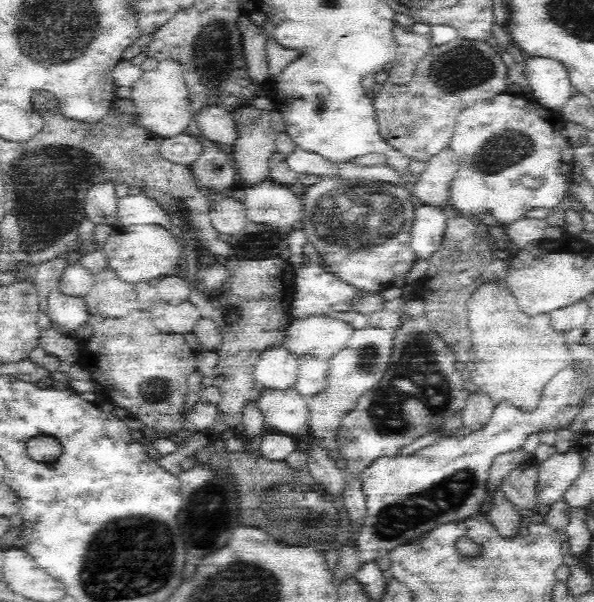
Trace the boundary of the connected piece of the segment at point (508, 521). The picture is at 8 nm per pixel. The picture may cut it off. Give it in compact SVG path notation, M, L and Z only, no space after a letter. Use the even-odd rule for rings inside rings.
M494 492L496 505L488 512L490 521L498 529L498 533L508 540L519 537L519 530L526 520L521 511L515 508L509 501L504 500L502 492Z

